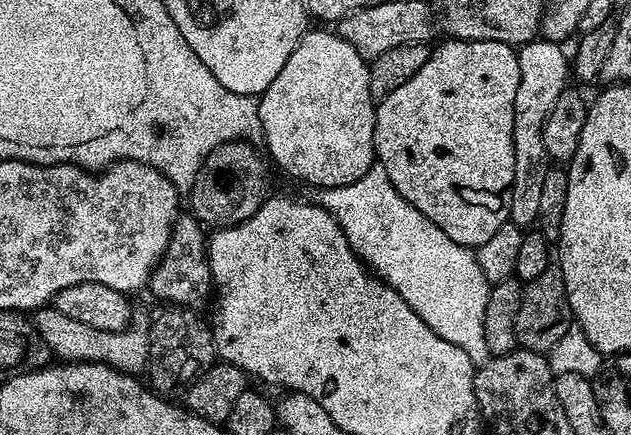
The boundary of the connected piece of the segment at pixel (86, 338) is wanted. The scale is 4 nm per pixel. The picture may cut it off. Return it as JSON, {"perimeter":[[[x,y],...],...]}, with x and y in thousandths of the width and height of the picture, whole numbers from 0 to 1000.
{"perimeter":[[[79,722],[71,736],[71,766],[63,766],[62,782],[73,791],[81,807],[86,809],[86,821],[95,823],[103,832],[133,832],[136,837],[168,837],[173,846],[187,846],[192,855],[217,860],[236,834],[236,768],[231,747],[227,743],[212,743],[209,752],[197,763],[158,763],[132,740],[119,740],[119,731],[106,731]]]}

